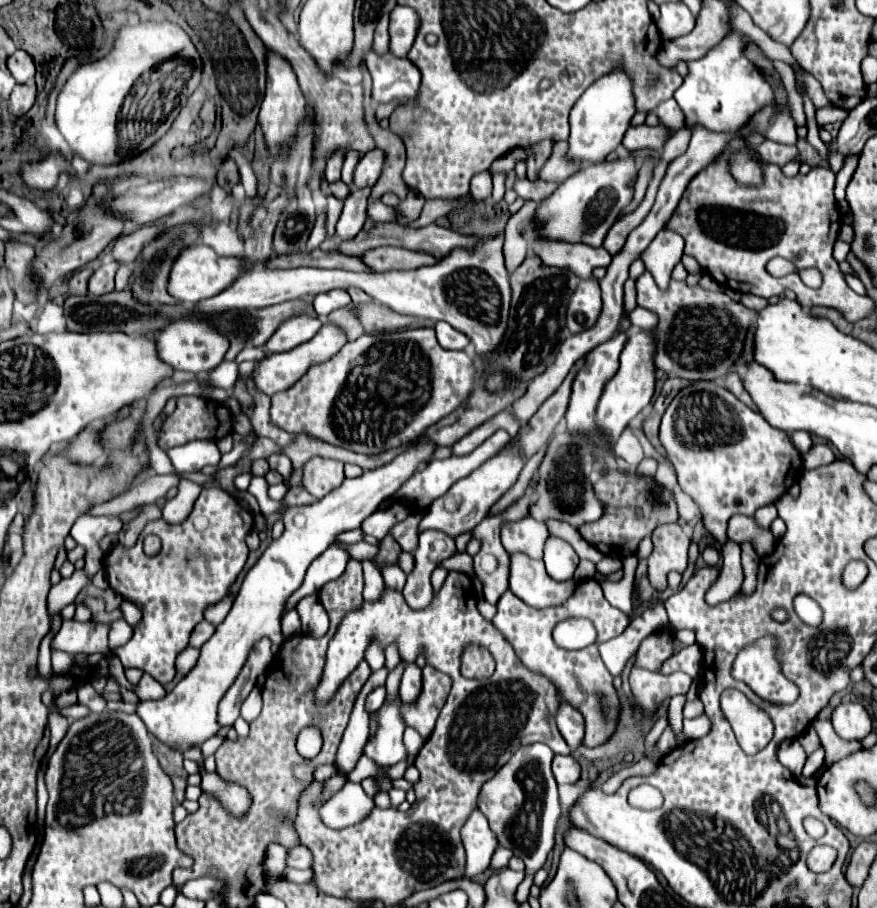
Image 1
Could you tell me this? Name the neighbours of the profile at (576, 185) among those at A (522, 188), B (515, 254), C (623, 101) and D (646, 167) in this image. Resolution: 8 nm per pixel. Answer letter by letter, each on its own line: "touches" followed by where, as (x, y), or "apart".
A: touches (551, 195)
B: touches (535, 210)
C: touches (594, 163)
D: touches (633, 190)

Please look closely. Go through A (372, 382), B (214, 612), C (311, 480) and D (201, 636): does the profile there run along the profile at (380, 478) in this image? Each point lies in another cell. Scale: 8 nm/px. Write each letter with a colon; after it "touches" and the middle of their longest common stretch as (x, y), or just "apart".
A: touches (414, 440)
B: touches (227, 613)
C: touches (332, 490)
D: touches (207, 639)

